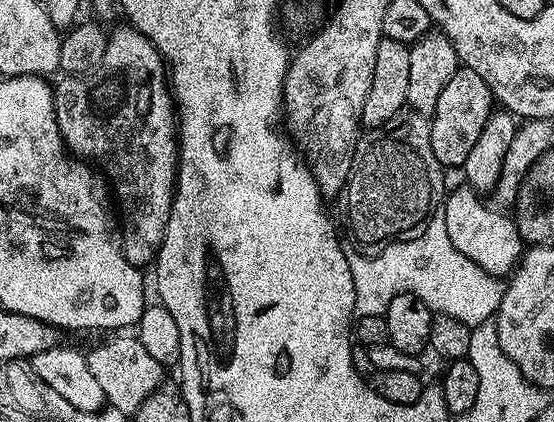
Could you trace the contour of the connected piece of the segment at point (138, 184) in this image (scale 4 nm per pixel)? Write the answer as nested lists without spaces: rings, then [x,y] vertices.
[[[132,26],[118,28],[111,31],[106,37],[104,56],[90,72],[84,76],[63,75],[59,84],[53,85],[54,90],[54,113],[56,114],[56,126],[60,130],[62,140],[73,155],[95,165],[102,164],[101,171],[105,179],[112,185],[113,195],[116,197],[117,207],[120,209],[120,235],[122,238],[122,253],[124,258],[134,269],[142,270],[153,265],[157,255],[158,247],[162,245],[162,239],[168,226],[168,218],[172,210],[172,198],[174,197],[174,182],[178,174],[178,121],[176,119],[176,101],[172,95],[172,85],[168,79],[168,69],[165,60],[156,50],[154,43],[144,34],[140,34]]]

